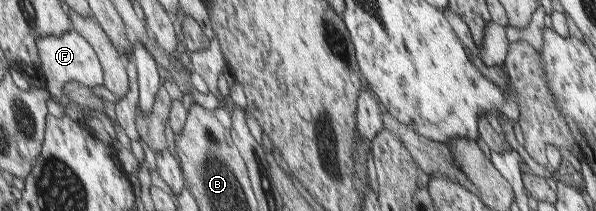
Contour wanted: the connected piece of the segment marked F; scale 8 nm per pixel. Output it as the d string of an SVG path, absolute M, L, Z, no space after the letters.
M69 31L60 36L41 36L37 37L37 49L41 61L41 73L44 77L46 86L50 95L56 98L62 98L63 87L71 81L79 81L81 85L89 87L105 86L103 82L104 73L100 63L97 50L91 47L91 44L79 35L77 31Z

